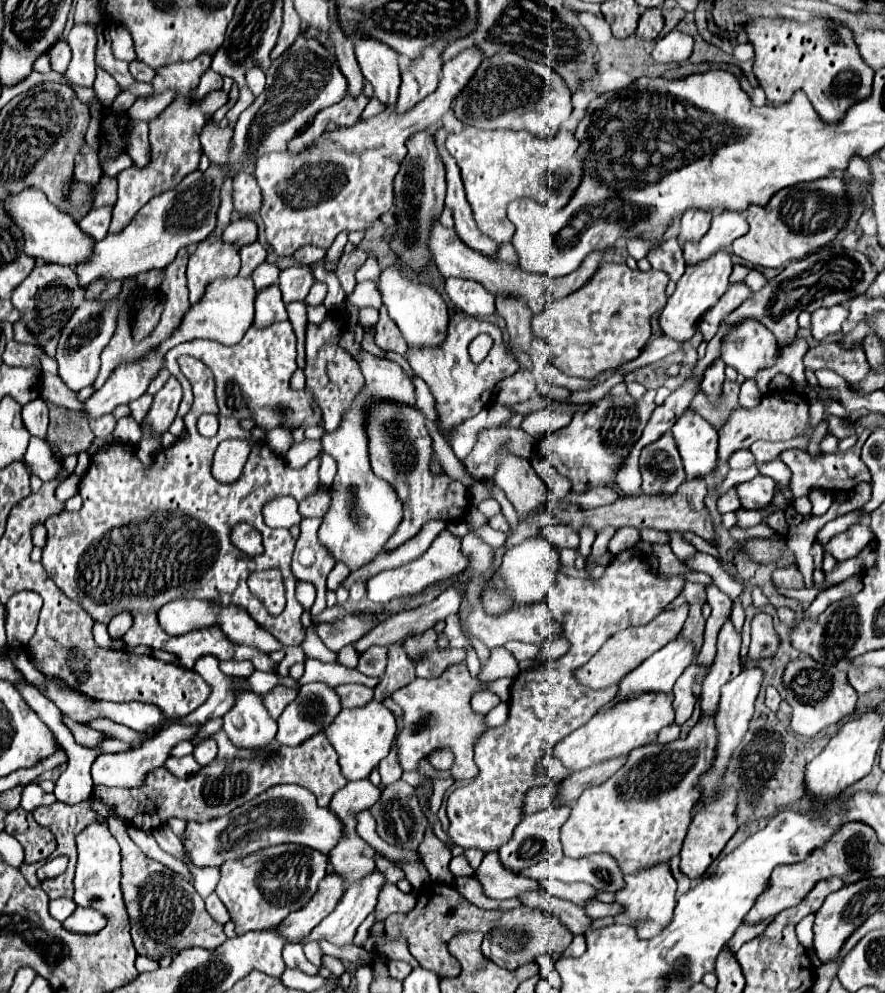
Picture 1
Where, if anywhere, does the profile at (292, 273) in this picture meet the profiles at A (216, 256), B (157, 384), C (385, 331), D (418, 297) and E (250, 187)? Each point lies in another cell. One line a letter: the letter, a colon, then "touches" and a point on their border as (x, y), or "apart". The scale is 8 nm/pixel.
A: apart
B: apart
C: apart
D: apart
E: apart

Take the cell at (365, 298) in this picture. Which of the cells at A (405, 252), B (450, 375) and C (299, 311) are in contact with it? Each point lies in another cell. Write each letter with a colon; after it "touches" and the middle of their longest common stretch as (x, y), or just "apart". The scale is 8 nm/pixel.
A: apart
B: apart
C: apart

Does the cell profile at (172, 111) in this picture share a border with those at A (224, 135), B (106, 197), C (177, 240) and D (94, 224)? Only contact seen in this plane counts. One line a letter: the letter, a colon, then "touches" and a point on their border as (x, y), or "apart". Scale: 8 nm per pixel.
A: touches (200, 135)
B: touches (117, 192)
C: touches (147, 202)
D: touches (110, 219)

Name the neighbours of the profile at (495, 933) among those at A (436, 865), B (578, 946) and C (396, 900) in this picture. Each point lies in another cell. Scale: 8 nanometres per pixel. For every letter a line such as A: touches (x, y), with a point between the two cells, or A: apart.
A: touches (440, 882)
B: touches (567, 946)
C: touches (403, 912)

